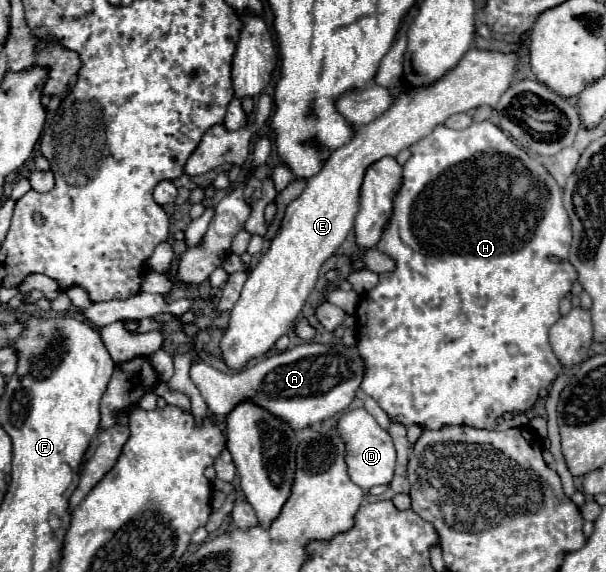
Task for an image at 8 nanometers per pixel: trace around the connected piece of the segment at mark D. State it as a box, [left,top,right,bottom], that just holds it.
[335,409,395,491]

